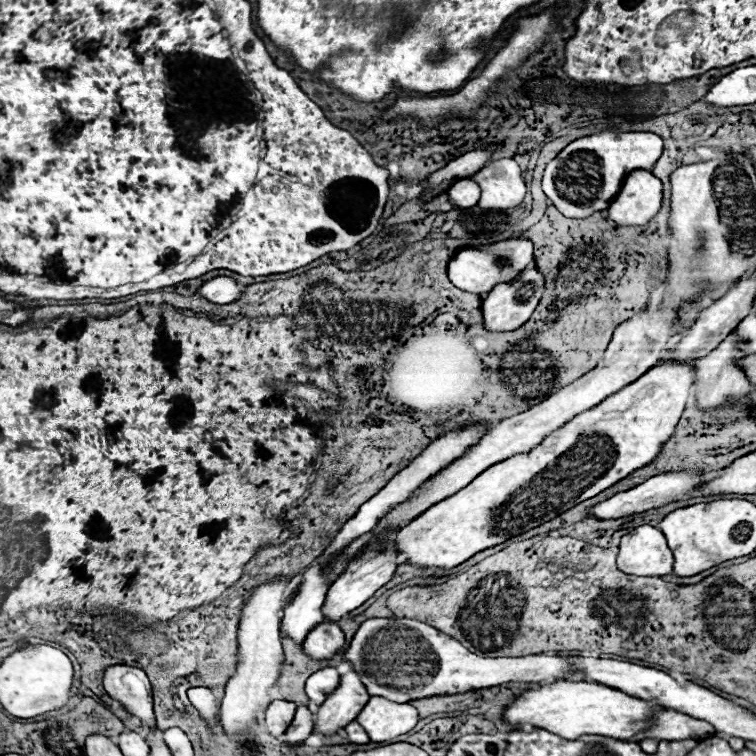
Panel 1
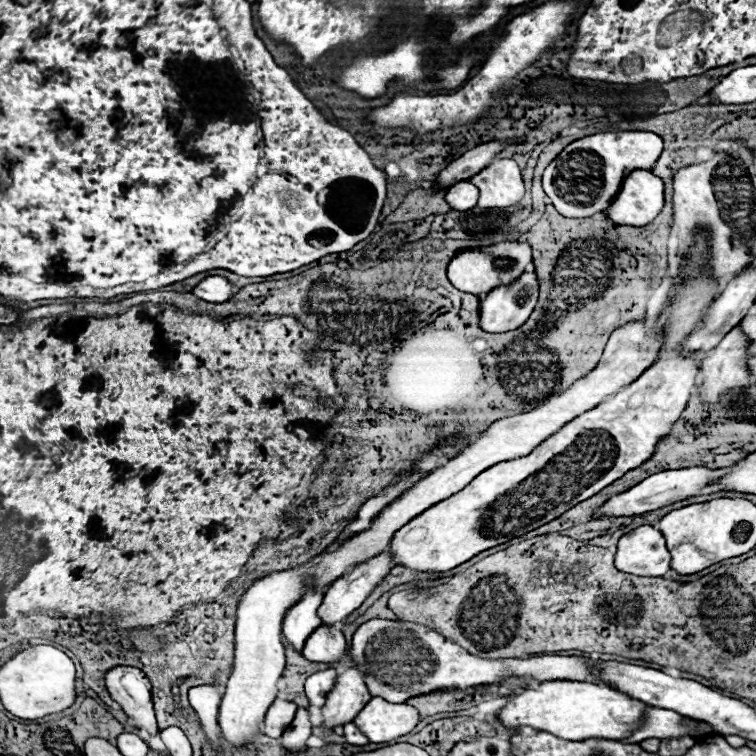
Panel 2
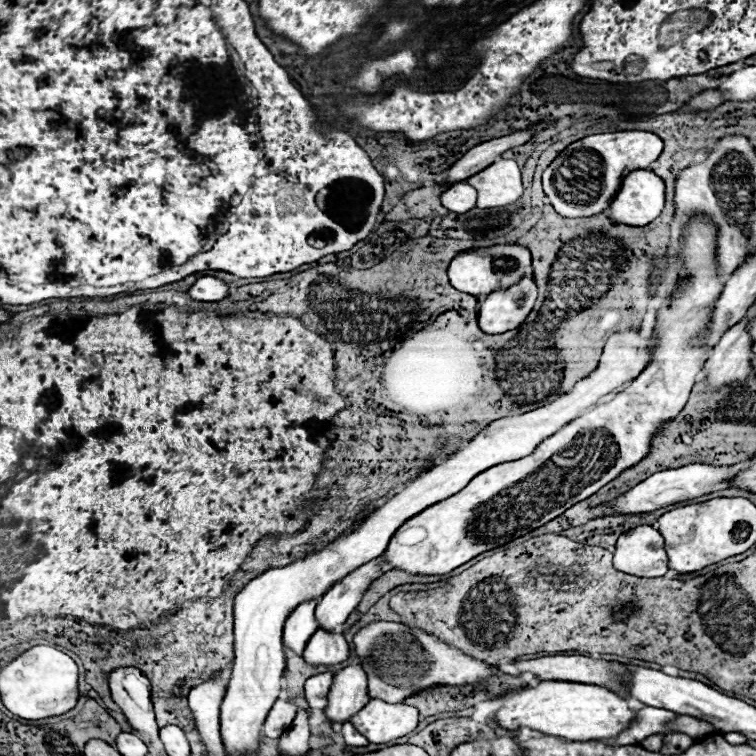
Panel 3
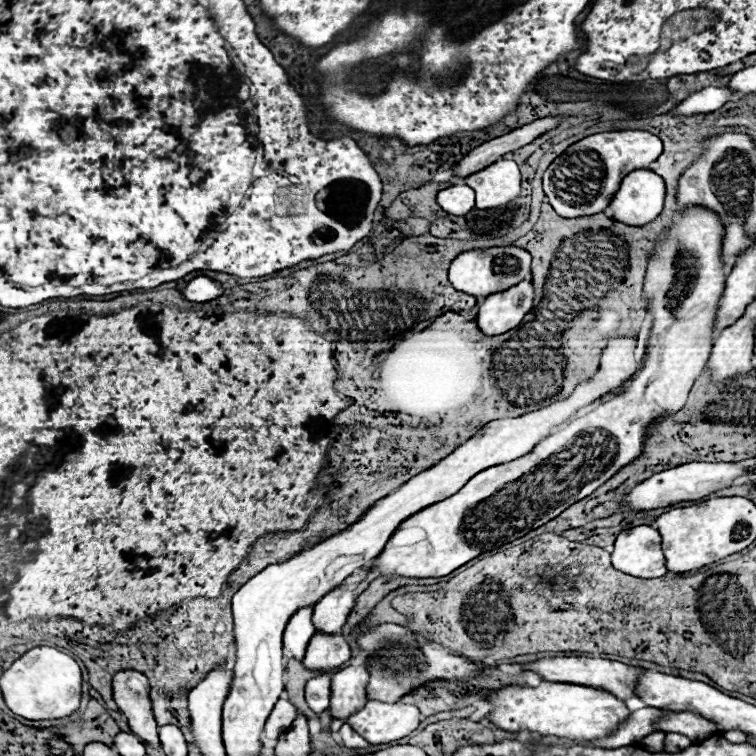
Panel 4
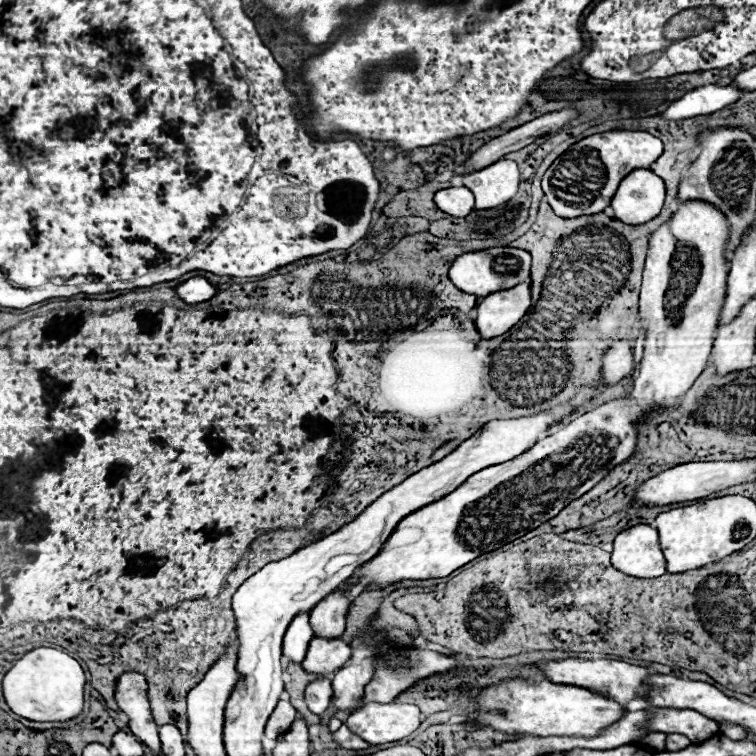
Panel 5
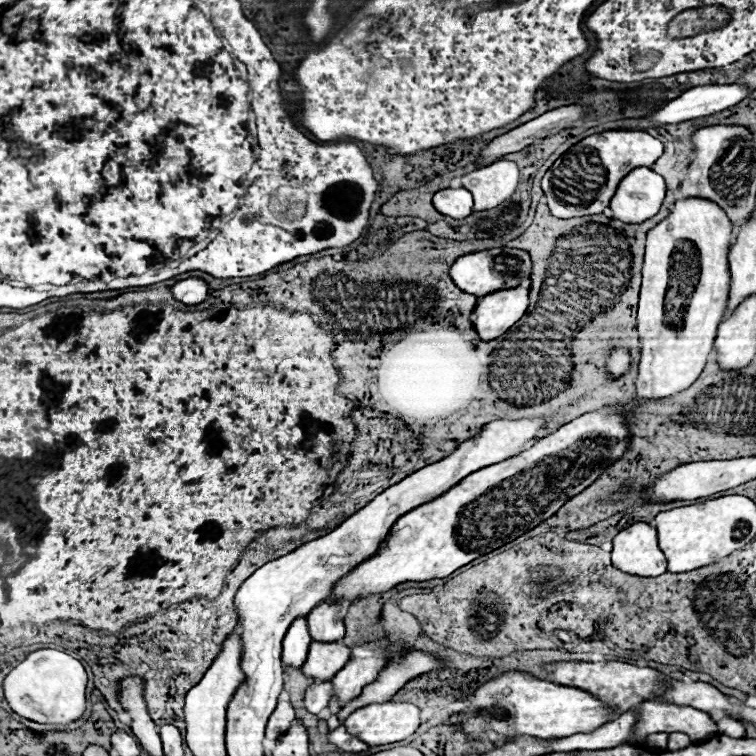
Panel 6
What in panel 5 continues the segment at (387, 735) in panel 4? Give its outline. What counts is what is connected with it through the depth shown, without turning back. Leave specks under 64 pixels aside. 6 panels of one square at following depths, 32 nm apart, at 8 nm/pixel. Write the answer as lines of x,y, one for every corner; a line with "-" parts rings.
370,702
354,710
344,724
370,746
378,746
402,740
418,730
420,710
414,704

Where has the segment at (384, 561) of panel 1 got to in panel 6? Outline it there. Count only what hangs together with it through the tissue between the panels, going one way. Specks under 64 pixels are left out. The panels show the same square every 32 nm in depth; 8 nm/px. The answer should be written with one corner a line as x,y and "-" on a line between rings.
318,604
308,614
308,630
314,642
340,642
344,638
344,622
340,620
338,612
344,604

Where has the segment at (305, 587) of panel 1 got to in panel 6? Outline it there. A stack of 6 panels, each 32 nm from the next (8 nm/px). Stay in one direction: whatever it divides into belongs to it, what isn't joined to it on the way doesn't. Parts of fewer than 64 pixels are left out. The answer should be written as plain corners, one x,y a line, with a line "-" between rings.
298,618
292,622
292,626
288,628
286,636
284,636
284,644
282,644
282,662
286,668
300,668
306,660
306,652
310,646
312,638
308,634
308,626
306,626
306,618

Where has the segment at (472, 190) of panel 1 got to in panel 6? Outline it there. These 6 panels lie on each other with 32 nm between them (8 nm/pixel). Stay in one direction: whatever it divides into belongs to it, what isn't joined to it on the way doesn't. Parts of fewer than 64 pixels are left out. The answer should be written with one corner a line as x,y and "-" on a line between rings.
464,188
440,190
434,194
434,208
448,218
462,220
472,214
472,194

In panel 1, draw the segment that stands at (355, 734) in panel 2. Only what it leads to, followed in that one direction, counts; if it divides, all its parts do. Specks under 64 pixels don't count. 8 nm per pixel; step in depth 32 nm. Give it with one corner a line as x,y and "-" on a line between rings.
356,722
348,724
348,726
346,726
346,732
348,732
348,740
350,740
350,744
368,744
368,742
370,742
368,734
364,734
362,726
356,724

